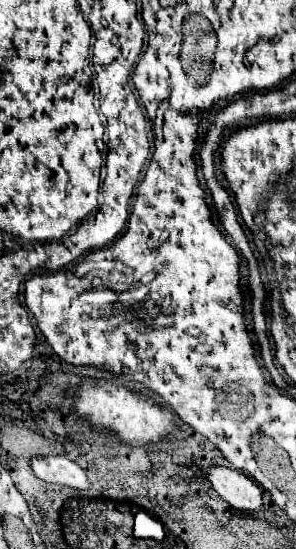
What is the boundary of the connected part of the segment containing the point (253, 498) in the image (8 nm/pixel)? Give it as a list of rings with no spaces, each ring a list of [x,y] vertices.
[[[212,466],[208,470],[208,480],[214,490],[238,510],[260,510],[264,506],[262,488],[240,470],[230,470],[224,466]]]

